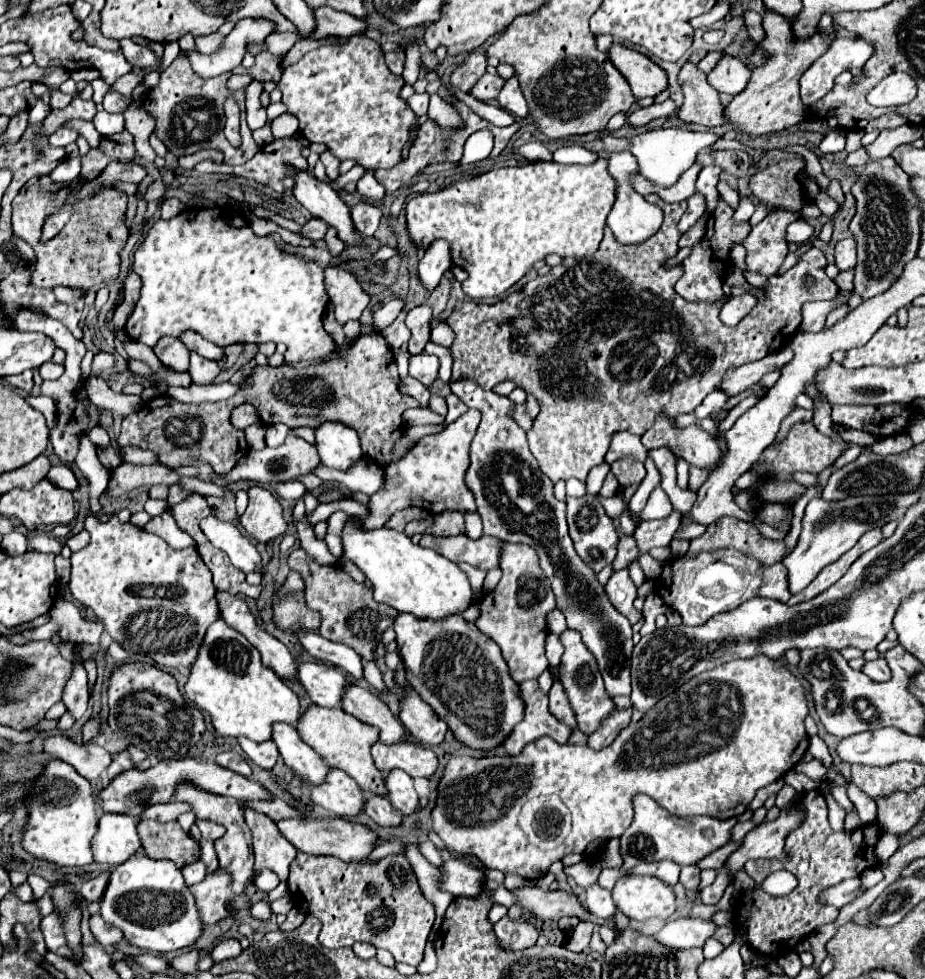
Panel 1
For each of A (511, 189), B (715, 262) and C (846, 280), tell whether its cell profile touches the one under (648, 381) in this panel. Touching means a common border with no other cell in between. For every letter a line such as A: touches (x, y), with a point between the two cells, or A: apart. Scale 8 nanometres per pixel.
A: touches (594, 252)
B: touches (687, 299)
C: touches (836, 284)

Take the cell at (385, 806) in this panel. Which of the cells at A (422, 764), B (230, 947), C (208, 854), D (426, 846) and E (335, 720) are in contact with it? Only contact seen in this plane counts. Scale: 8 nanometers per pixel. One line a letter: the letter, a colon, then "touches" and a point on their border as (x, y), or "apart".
A: apart
B: apart
C: apart
D: apart
E: touches (376, 794)

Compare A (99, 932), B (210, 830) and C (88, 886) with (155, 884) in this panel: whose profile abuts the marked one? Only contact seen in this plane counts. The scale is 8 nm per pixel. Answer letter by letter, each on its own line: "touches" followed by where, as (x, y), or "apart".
A: touches (111, 924)
B: apart
C: touches (106, 884)

